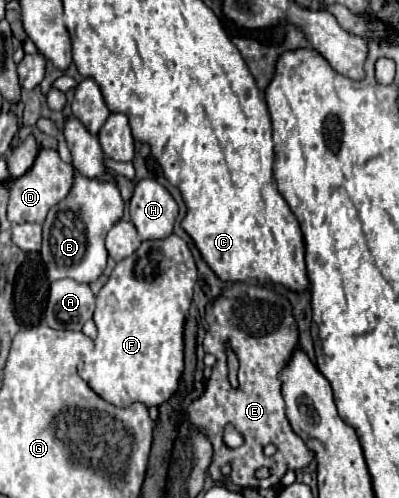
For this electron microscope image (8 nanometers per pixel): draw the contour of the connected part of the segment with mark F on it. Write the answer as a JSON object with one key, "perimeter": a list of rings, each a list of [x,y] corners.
{"perimeter":[[[176,234],[160,240],[144,240],[140,248],[116,264],[106,284],[96,296],[94,322],[98,336],[94,340],[94,350],[78,362],[80,378],[106,402],[124,408],[132,402],[142,402],[146,406],[160,406],[168,400],[176,388],[184,370],[184,320],[192,302],[192,288],[196,282],[196,264],[186,242]]]}

